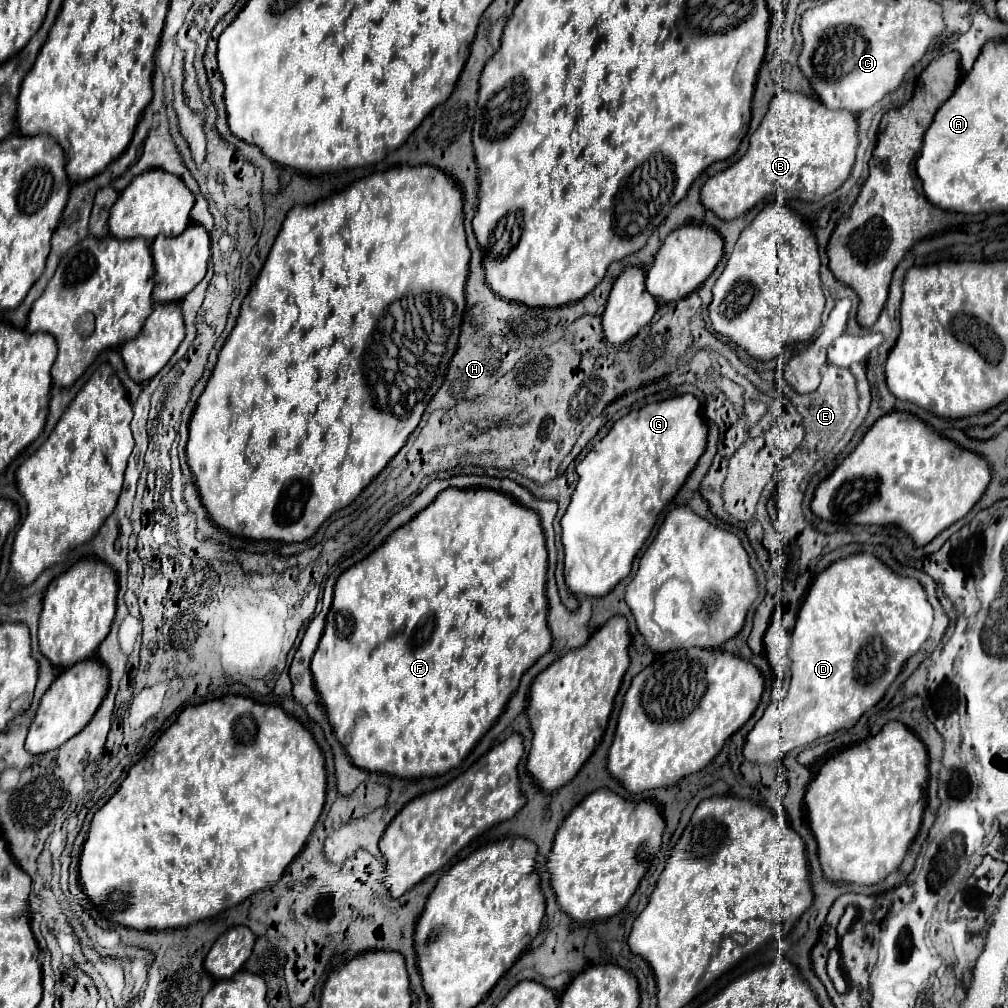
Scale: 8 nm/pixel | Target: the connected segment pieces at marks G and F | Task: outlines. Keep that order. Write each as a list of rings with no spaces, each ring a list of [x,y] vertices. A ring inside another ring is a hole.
[[[684,394],[646,404],[640,410],[632,410],[620,418],[600,442],[592,446],[592,450],[576,468],[580,480],[572,494],[570,506],[562,516],[562,544],[566,552],[564,576],[572,594],[602,598],[630,574],[632,560],[650,536],[658,514],[676,496],[702,456],[706,448],[706,436],[708,430],[700,418],[698,400],[692,394]]]
[[[468,488],[468,490],[444,490],[440,496],[416,514],[408,524],[396,528],[382,546],[378,546],[362,562],[346,570],[334,588],[334,602],[326,616],[326,628],[312,658],[312,676],[320,702],[326,708],[328,722],[334,728],[336,738],[344,746],[352,764],[368,770],[382,772],[396,778],[422,778],[446,774],[448,770],[460,766],[460,762],[470,754],[474,744],[492,728],[496,718],[504,712],[508,698],[518,688],[520,678],[526,668],[530,668],[552,644],[550,630],[546,626],[548,602],[546,602],[546,540],[540,518],[536,512],[516,504],[508,494],[488,490],[488,488]]]

